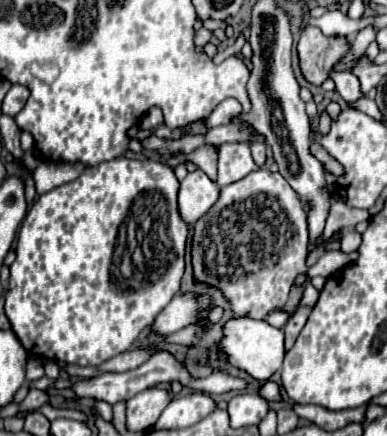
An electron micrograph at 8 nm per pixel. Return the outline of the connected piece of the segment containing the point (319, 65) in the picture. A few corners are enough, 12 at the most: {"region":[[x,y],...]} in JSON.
{"region":[[305,26],[297,44],[301,74],[321,86],[347,48]]}

